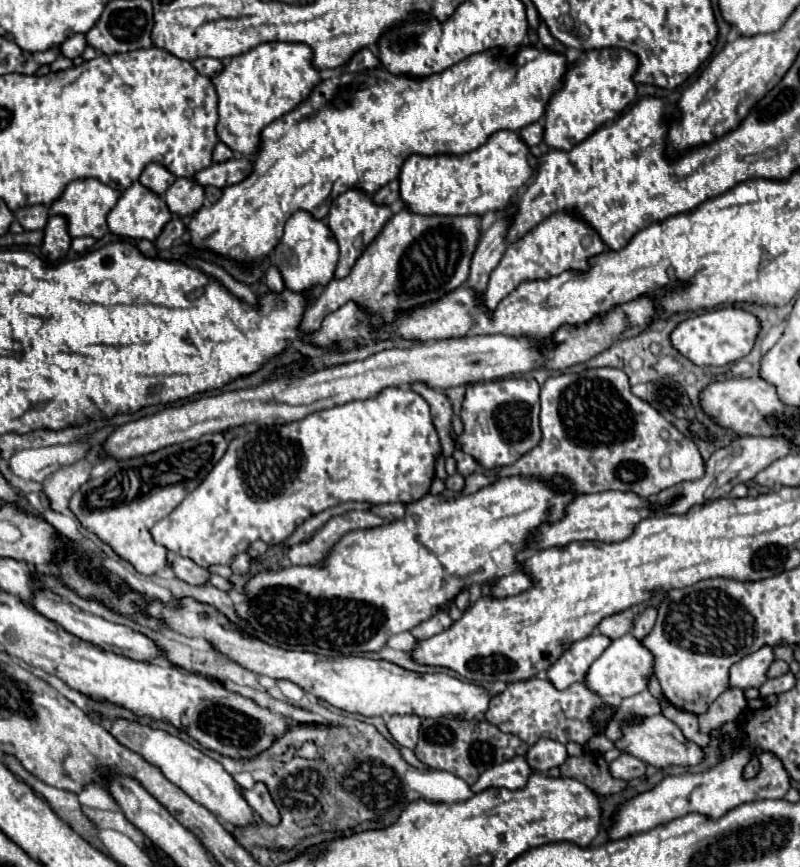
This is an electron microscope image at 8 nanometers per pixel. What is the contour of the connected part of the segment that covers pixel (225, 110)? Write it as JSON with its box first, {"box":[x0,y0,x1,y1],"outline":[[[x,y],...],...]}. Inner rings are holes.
{"box":[212,42,320,156],"outline":[[[264,42],[256,48],[224,60],[224,68],[214,74],[212,84],[218,94],[218,126],[216,134],[232,152],[250,156],[256,152],[256,140],[260,140],[260,128],[272,120],[290,112],[304,96],[308,88],[320,80],[320,72],[312,68],[312,50],[306,44],[290,42]]]}

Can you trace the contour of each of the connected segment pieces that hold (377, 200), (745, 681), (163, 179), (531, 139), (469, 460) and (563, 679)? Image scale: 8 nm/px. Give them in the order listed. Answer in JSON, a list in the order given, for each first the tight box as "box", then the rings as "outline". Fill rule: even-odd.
[{"box":[372,180,400,206],"outline":[[[398,180],[388,182],[386,186],[382,186],[374,196],[372,196],[374,204],[378,206],[392,206],[394,202],[400,200],[400,192],[398,192]]]},{"box":[730,644,774,688],"outline":[[[764,644],[760,650],[744,656],[740,662],[736,662],[730,668],[730,686],[738,688],[754,688],[756,684],[764,684],[764,672],[768,670],[768,664],[774,660],[772,646]]]},{"box":[138,164,176,196],"outline":[[[148,164],[144,168],[144,172],[140,174],[138,182],[142,186],[146,186],[148,190],[152,190],[154,194],[162,196],[174,180],[176,180],[176,176],[172,176],[164,166],[160,166],[160,164]]]},{"box":[518,122,542,146],"outline":[[[534,122],[534,124],[518,130],[518,136],[520,136],[520,140],[522,140],[524,144],[528,144],[528,146],[540,144],[540,142],[542,142],[542,140],[540,140],[540,122]]]},{"box":[454,452,480,476],"outline":[[[454,452],[454,456],[456,456],[456,460],[458,460],[458,472],[460,472],[462,476],[470,476],[470,474],[474,474],[474,472],[480,468],[480,464],[478,464],[470,454]]]},{"box":[546,634,610,690],"outline":[[[590,634],[582,640],[576,640],[564,648],[564,654],[546,670],[548,680],[564,690],[576,682],[584,680],[584,672],[588,672],[588,664],[608,648],[610,638],[602,634]]]}]

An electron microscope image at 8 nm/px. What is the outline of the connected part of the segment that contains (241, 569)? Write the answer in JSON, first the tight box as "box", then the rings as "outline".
{"box":[230,552,250,574],"outline":[[[248,552],[236,554],[234,560],[230,562],[230,568],[232,568],[232,572],[236,572],[236,574],[246,574],[246,572],[248,572],[248,566],[250,566],[250,556],[248,556]]]}

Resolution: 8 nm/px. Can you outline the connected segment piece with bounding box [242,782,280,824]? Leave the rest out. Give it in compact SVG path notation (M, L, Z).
M256 782L254 788L242 790L242 796L244 796L244 800L250 804L250 808L252 808L264 822L268 822L268 824L278 824L280 814L278 814L278 810L276 810L276 806L274 806L274 802L272 802L272 798L270 798L270 792L268 792L268 788L266 788L264 782Z

